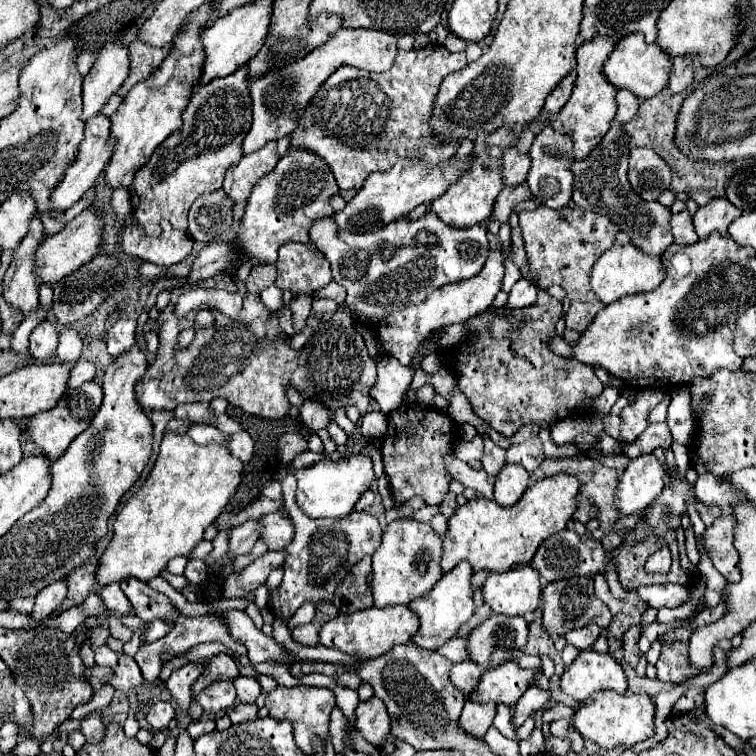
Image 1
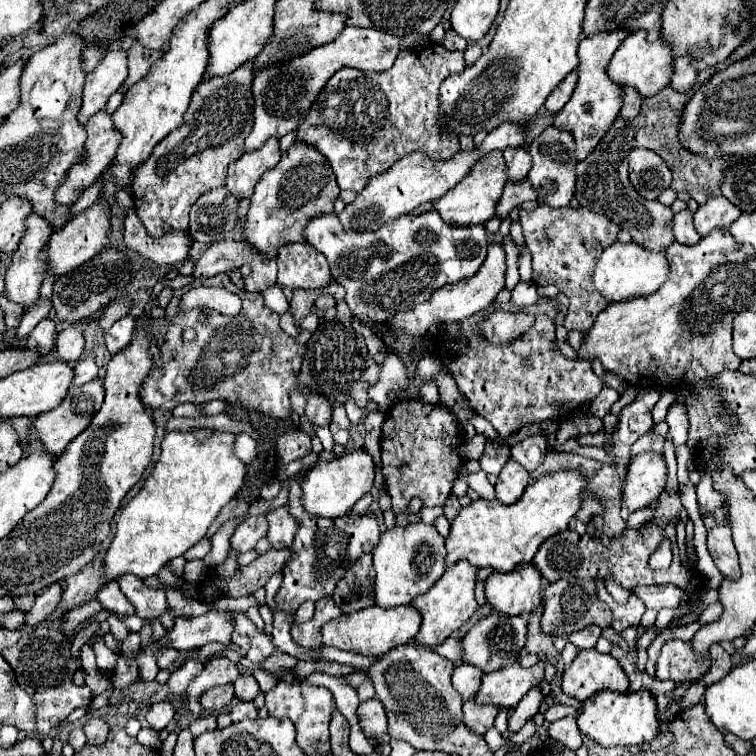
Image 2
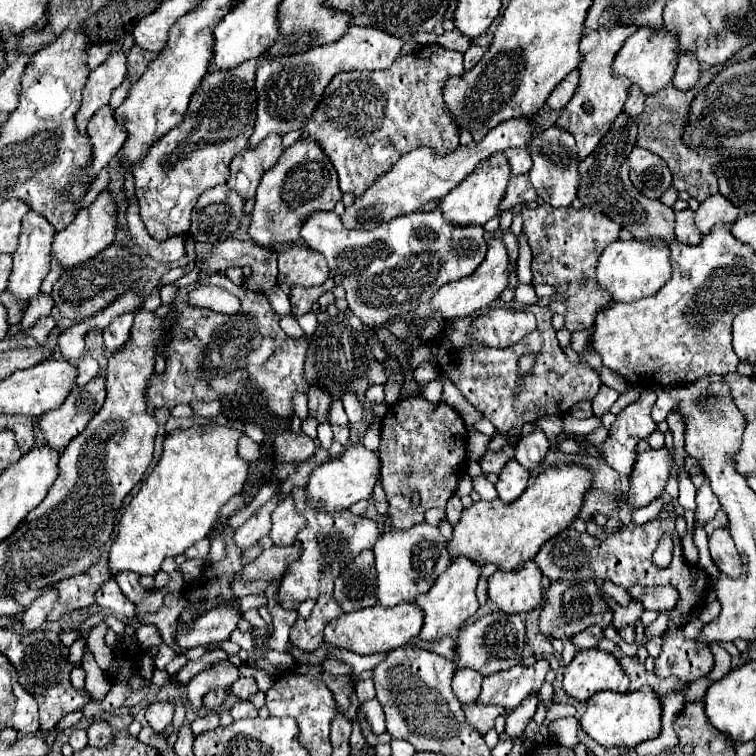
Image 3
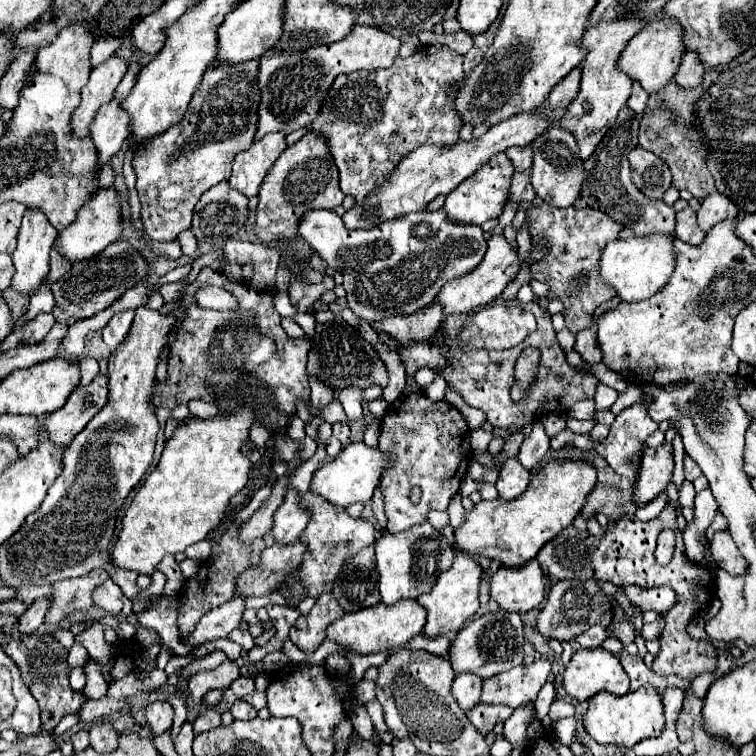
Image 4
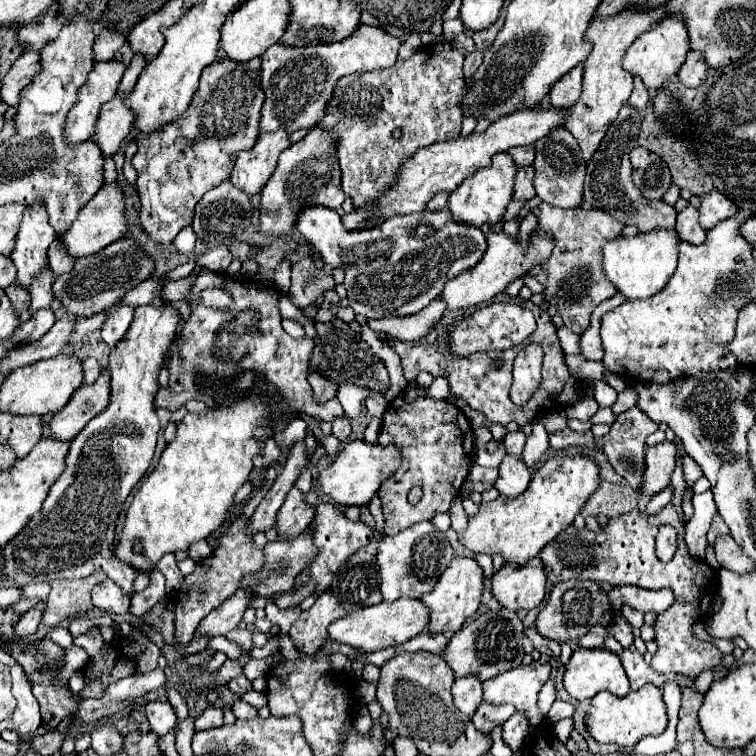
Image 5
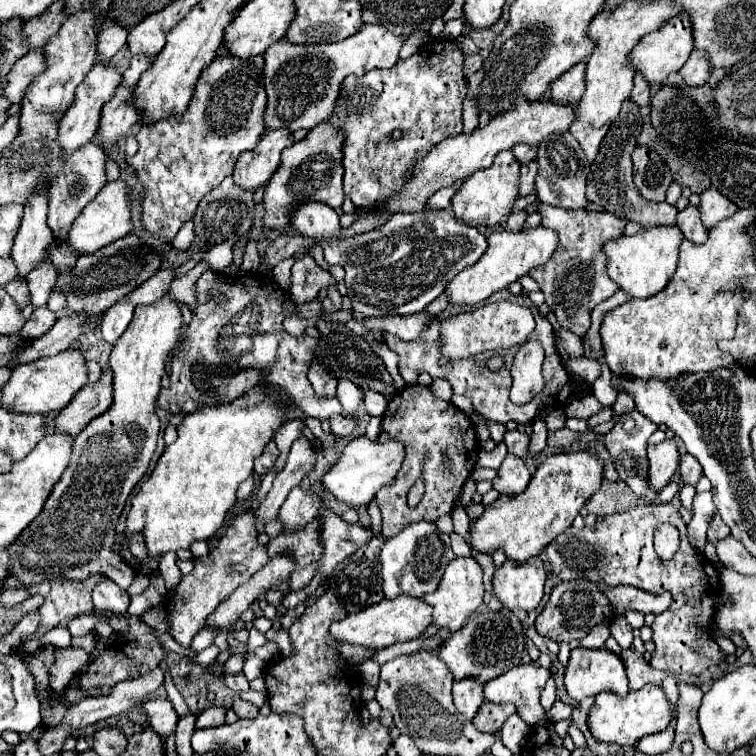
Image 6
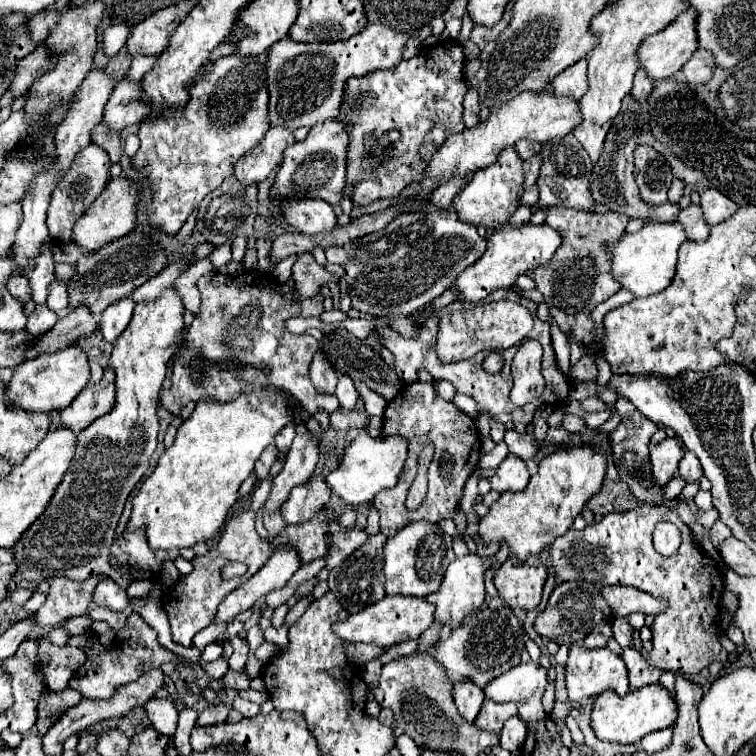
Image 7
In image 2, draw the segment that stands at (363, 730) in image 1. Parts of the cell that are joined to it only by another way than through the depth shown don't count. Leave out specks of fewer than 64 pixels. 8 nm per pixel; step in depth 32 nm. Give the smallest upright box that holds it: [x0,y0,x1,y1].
[358,698,386,738]

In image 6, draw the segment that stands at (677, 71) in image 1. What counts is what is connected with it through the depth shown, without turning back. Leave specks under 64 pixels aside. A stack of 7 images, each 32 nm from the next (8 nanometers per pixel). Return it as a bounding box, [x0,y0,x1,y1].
[680,52,710,86]

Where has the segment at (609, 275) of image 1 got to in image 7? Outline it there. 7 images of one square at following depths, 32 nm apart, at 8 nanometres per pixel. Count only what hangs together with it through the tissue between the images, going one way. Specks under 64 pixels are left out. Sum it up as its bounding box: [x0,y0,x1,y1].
[610,220,686,298]

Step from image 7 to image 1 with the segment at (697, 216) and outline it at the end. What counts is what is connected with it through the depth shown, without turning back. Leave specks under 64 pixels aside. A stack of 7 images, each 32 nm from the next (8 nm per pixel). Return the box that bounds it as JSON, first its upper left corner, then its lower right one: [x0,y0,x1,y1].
[672,210,698,244]

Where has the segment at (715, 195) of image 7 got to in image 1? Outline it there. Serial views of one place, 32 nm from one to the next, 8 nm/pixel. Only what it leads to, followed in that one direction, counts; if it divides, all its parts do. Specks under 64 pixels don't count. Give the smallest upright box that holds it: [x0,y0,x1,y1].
[694,198,742,240]

